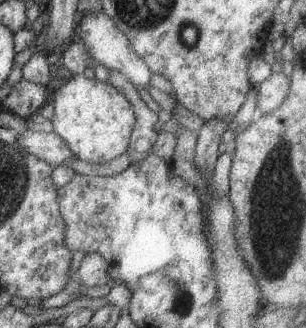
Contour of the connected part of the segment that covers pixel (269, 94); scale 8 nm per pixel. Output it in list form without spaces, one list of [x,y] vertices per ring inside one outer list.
[[[272,73],[257,86],[255,113],[258,116],[272,114],[273,110],[287,97],[289,79],[280,73]]]

